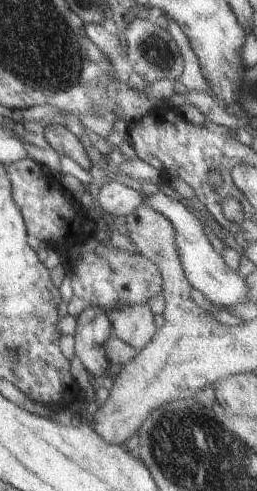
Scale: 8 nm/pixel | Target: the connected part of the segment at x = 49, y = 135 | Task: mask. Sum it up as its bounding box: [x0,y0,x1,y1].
[42,122,94,171]

